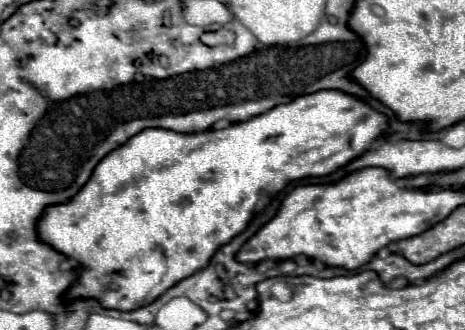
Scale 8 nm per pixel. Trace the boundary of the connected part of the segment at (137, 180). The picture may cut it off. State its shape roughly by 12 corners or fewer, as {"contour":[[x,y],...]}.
{"contour":[[314,92],[226,130],[148,128],[38,236],[68,298],[136,310],[290,182],[390,120]]}

